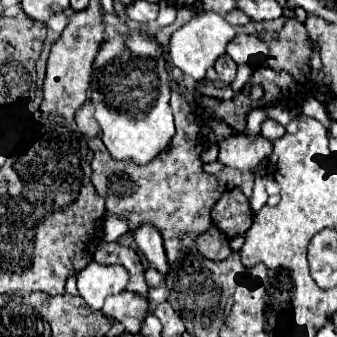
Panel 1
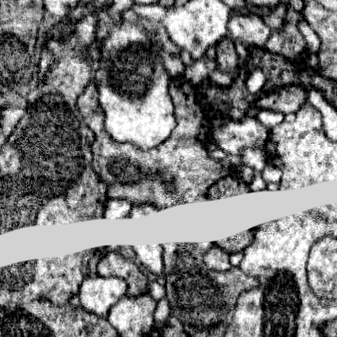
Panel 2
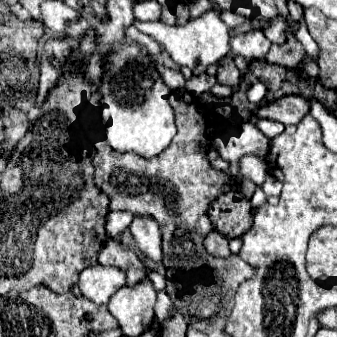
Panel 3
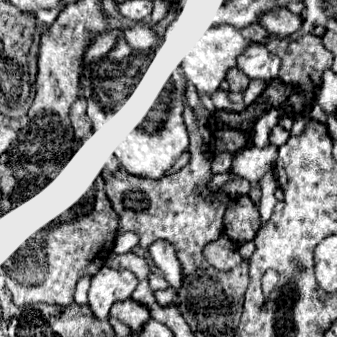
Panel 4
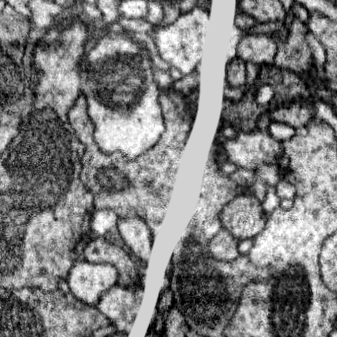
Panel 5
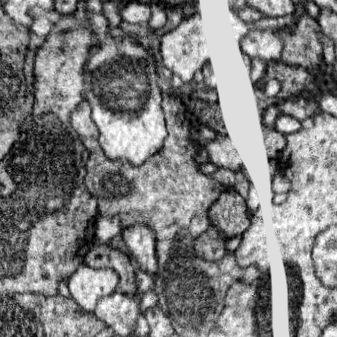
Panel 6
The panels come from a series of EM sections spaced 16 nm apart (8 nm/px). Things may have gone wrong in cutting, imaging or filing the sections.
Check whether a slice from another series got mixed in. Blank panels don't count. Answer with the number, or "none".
none

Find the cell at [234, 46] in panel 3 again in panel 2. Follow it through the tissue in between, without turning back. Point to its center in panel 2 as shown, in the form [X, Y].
[253, 30]

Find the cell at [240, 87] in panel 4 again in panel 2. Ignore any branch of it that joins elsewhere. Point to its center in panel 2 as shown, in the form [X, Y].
[226, 53]

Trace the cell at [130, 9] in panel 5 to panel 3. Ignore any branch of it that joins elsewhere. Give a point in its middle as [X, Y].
[147, 10]

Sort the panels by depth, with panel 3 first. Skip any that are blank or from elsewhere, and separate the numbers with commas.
3, 2, 5, 6, 1, 4

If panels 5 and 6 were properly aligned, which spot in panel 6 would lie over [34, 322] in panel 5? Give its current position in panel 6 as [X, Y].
[36, 326]

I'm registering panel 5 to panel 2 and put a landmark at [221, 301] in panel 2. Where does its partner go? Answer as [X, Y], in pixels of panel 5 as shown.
[225, 293]

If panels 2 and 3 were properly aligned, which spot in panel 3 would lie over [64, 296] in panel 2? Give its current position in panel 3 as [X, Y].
[63, 284]

